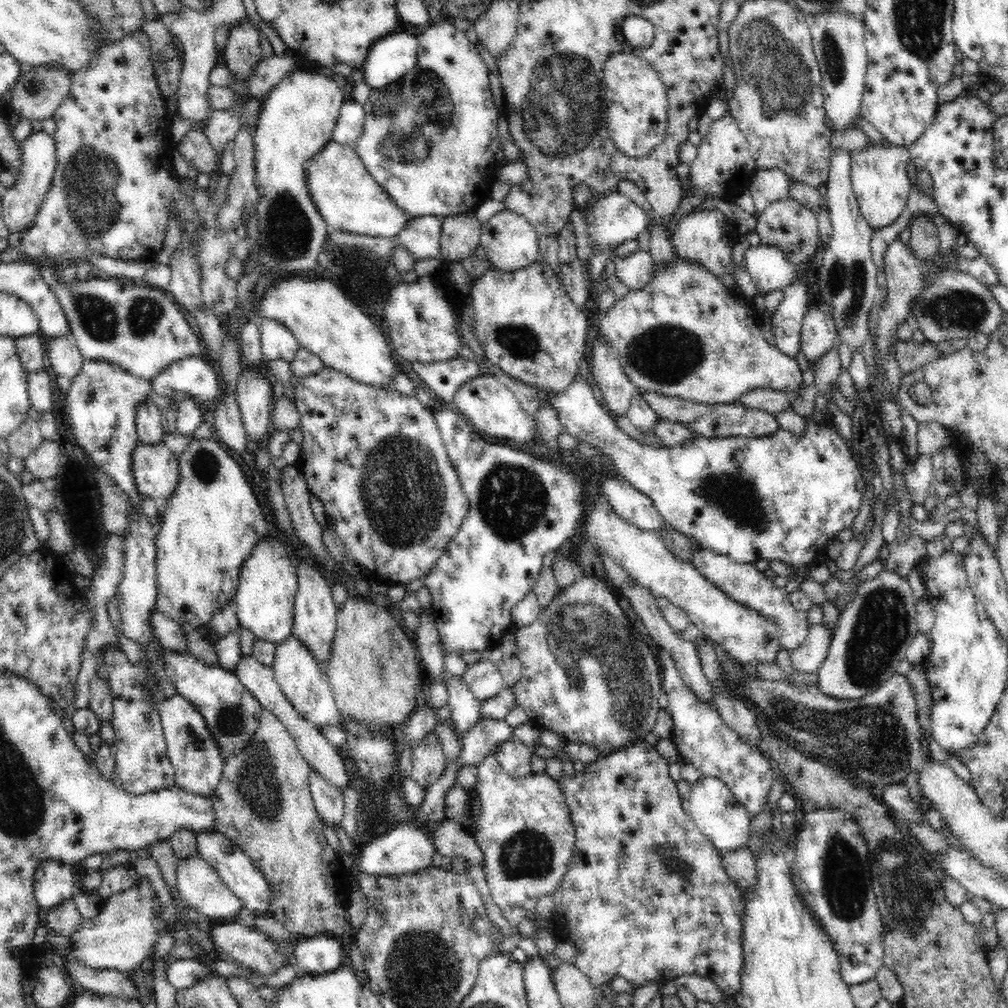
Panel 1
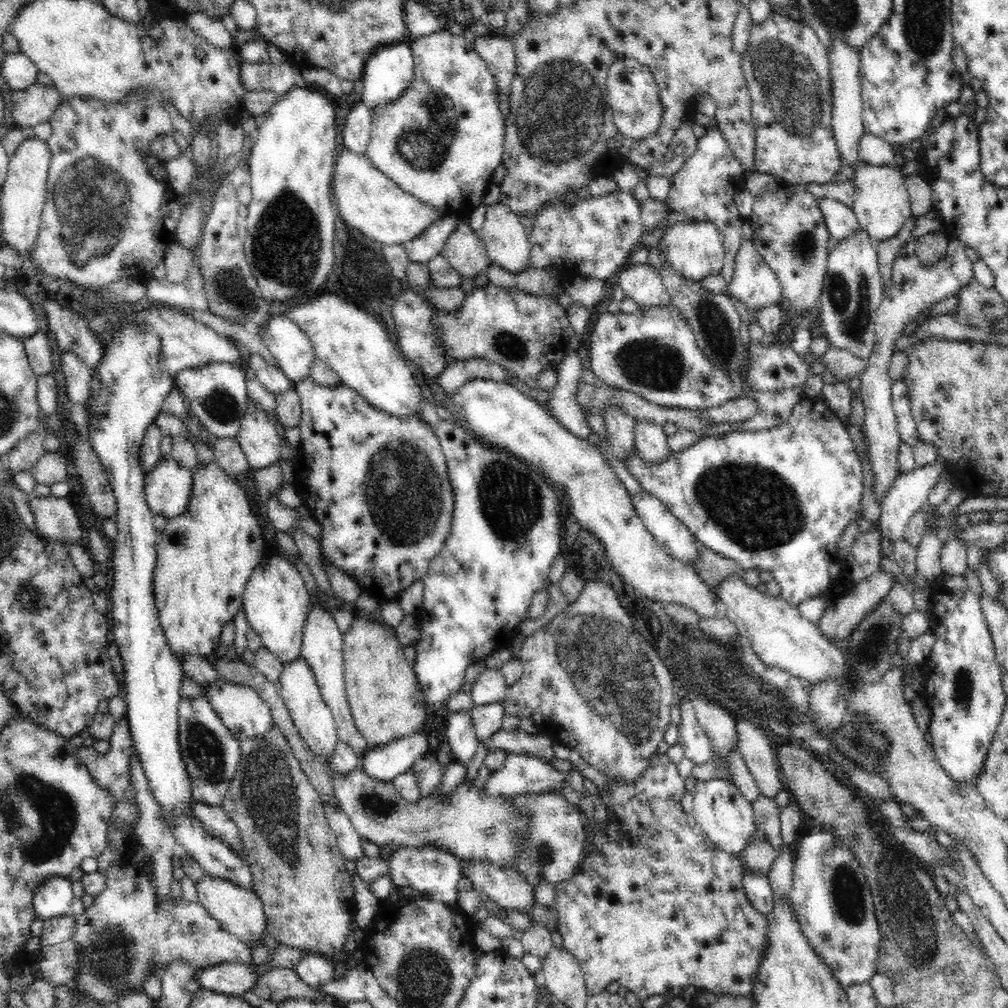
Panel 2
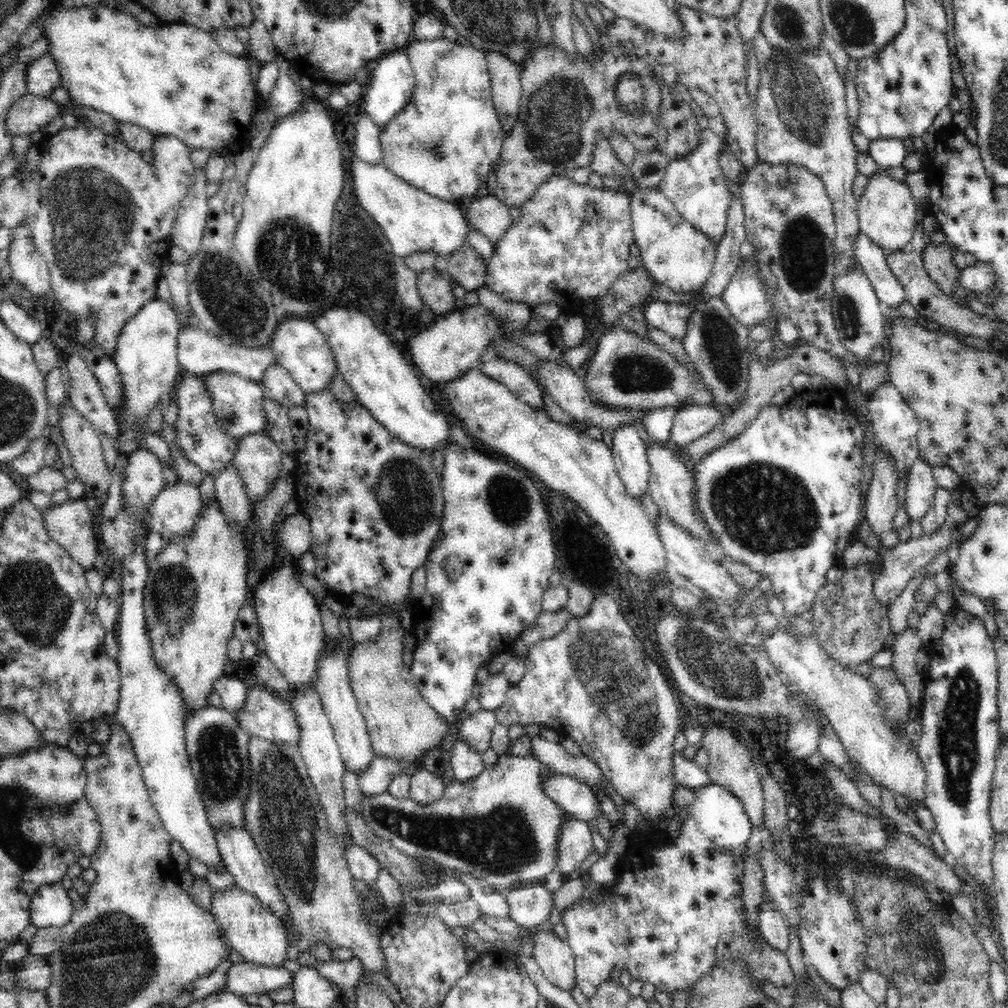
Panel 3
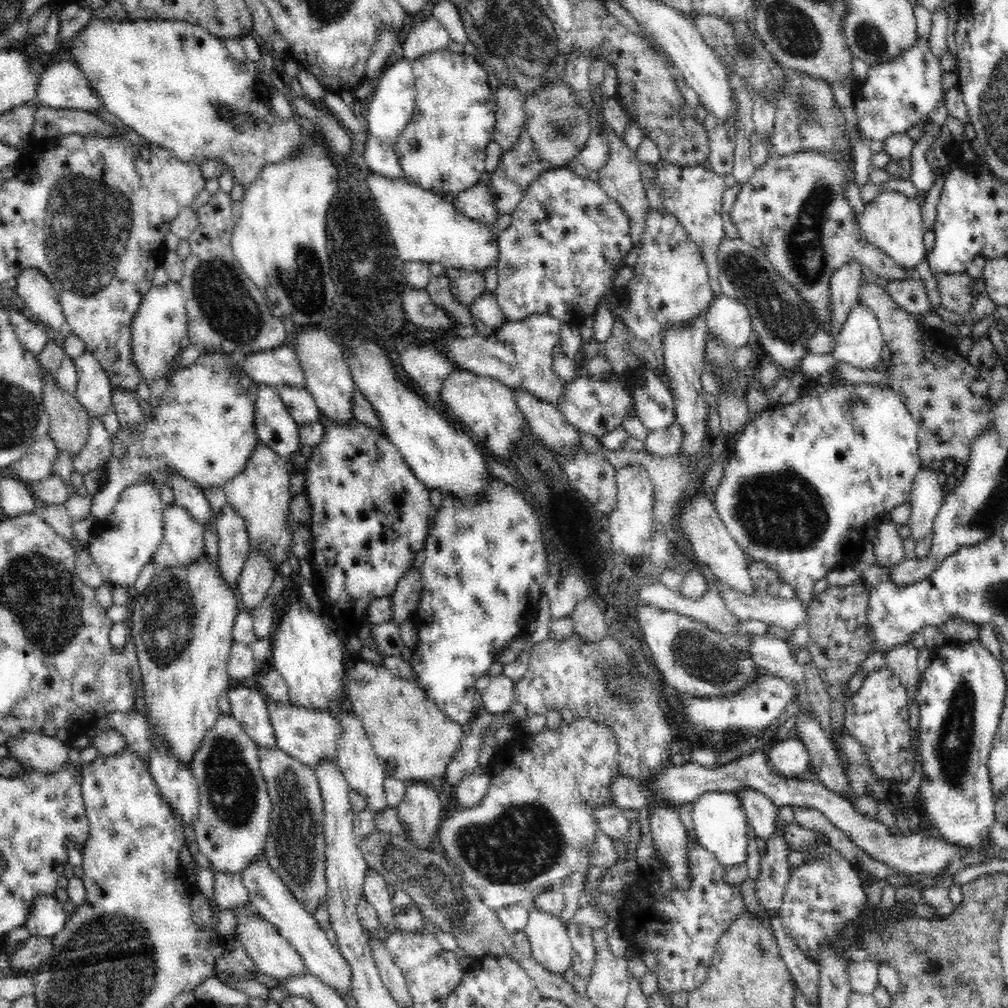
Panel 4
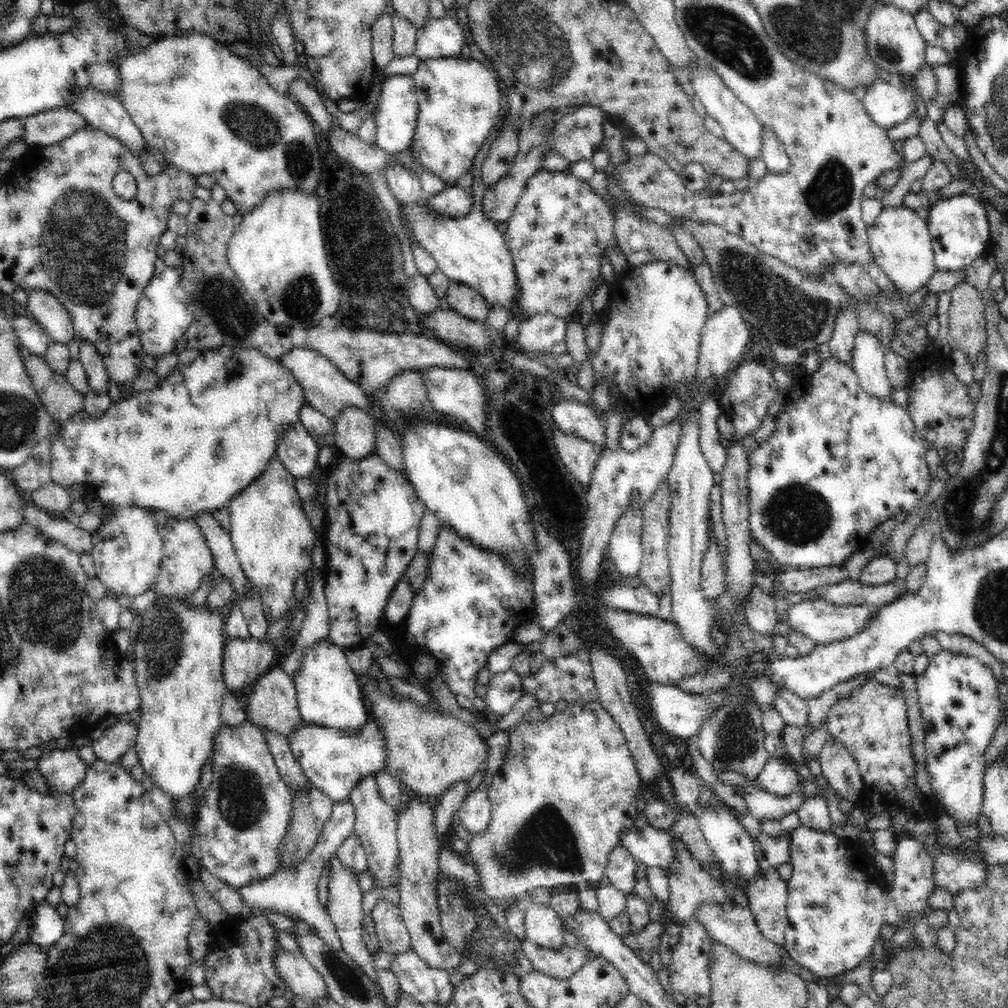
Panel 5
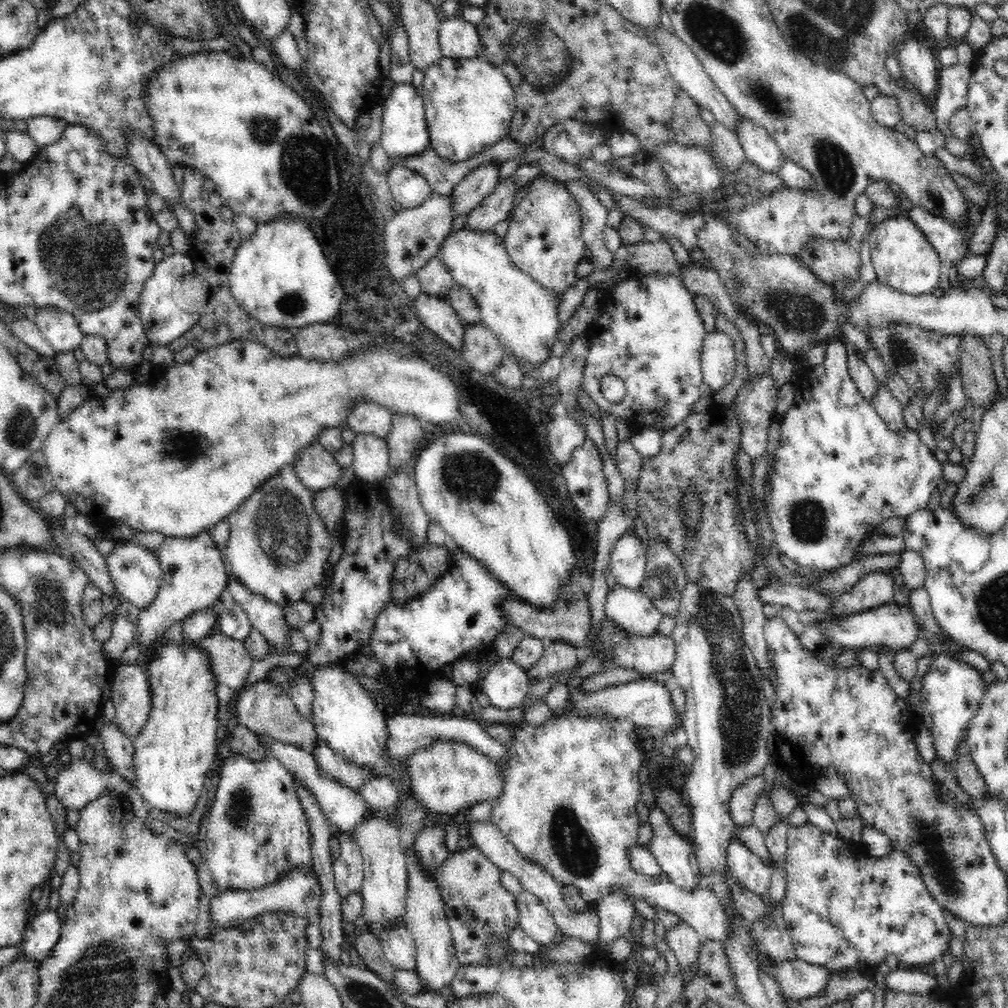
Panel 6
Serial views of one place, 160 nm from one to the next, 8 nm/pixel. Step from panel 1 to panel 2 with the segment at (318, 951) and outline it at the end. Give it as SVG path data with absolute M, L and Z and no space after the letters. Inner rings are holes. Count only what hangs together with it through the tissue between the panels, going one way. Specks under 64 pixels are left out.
M304 952L294 969L308 987L320 988L323 984L334 980L334 964L329 957L320 953Z

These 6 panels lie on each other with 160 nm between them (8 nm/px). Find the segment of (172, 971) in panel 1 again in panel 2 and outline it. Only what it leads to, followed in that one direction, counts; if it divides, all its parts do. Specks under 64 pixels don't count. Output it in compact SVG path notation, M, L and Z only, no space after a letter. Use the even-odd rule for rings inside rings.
M226 962L210 969L195 970L193 976L202 989L217 993L241 996L251 991L259 976L254 973L253 964Z

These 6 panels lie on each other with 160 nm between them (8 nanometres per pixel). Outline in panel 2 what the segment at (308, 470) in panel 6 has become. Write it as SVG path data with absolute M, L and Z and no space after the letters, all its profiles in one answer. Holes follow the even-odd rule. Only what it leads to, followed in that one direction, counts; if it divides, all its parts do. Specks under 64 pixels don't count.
M213 362L181 370L173 375L173 382L175 388L190 402L192 412L206 427L210 437L234 438L241 430L240 425L249 404L244 377L244 371L236 365Z

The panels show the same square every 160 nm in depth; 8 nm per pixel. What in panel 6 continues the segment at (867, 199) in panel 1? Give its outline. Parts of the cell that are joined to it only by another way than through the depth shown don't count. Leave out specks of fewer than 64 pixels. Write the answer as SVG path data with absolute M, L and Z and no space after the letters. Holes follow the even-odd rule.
M896 215L874 225L868 241L876 280L880 283L897 293L908 294L909 297L932 294L939 287L940 257L924 234L908 218Z

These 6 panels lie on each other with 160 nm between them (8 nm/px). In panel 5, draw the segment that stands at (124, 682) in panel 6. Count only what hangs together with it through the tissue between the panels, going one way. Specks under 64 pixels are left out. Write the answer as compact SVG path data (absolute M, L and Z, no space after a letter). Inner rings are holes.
M133 718L116 721L108 728L101 728L93 741L93 751L98 759L108 763L118 763L119 758L134 747L139 729L132 724Z

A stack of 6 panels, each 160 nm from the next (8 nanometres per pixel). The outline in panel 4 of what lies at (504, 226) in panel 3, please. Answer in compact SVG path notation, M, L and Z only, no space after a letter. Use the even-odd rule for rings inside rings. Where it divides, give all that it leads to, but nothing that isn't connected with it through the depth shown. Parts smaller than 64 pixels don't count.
M476 184L454 195L454 197L455 201L452 202L452 206L461 214L464 214L466 218L486 223L488 227L493 229L499 214L486 185Z

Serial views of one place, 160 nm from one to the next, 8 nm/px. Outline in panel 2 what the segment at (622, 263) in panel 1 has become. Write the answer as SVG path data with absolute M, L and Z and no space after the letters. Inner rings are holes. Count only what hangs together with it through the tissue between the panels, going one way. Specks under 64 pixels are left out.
M644 264L629 265L618 274L618 284L627 297L640 307L667 305L671 302L660 272Z

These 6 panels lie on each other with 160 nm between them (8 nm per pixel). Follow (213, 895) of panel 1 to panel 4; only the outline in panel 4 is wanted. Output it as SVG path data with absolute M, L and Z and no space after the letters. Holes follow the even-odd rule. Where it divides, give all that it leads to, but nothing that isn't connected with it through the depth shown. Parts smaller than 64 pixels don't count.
M252 904L238 906L238 908L232 909L232 913L236 915L236 941L244 947L255 967L262 974L287 980L288 977L299 977L306 971L303 958L296 952L296 949L278 934L276 927L264 919Z

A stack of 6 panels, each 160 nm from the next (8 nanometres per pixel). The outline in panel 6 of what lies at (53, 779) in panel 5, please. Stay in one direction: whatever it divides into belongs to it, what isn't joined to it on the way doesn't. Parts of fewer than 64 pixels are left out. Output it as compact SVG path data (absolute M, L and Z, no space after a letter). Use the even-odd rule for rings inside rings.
M72 757L68 766L62 766L56 774L55 797L66 808L81 811L106 789L126 793L137 781L126 780L115 771L103 774L92 763Z

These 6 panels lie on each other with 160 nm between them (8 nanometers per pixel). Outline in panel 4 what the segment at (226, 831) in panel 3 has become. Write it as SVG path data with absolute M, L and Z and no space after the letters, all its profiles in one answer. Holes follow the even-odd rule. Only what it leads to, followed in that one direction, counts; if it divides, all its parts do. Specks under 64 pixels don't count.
M264 858L248 865L241 874L242 882L248 891L253 908L268 922L272 923L278 934L284 937L296 952L303 958L306 970L320 979L324 984L332 987L338 995L352 997L351 968L343 954L327 937L327 931L322 930L318 922L296 900L288 890L284 881L274 872L274 869Z

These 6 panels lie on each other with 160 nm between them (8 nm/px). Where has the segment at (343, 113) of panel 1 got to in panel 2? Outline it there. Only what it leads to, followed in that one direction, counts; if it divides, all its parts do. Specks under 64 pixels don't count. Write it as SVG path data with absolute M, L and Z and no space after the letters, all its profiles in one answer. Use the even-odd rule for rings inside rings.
M360 101L346 116L343 129L343 143L354 154L368 154L368 143L372 132L373 112Z

